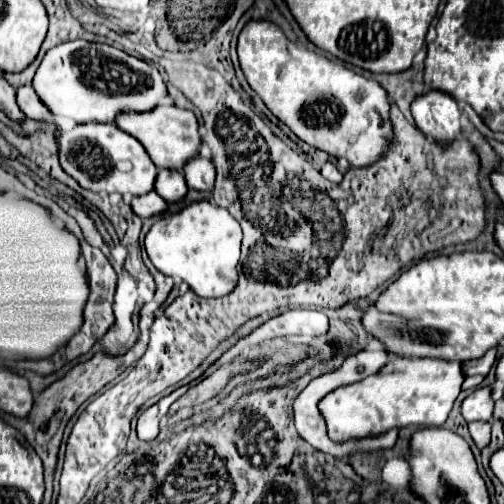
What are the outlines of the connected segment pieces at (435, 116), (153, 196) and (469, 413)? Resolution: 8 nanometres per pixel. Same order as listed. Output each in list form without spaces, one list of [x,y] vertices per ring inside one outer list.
[[[438,90],[416,98],[412,104],[412,116],[416,126],[426,136],[432,136],[432,140],[442,148],[448,148],[462,132],[460,108],[456,100]]]
[[[148,192],[148,196],[138,196],[132,200],[132,210],[140,218],[152,218],[164,214],[168,210],[168,204],[156,192]]]
[[[476,388],[468,398],[462,402],[462,416],[466,422],[488,422],[492,418],[494,402],[490,398],[490,388]]]

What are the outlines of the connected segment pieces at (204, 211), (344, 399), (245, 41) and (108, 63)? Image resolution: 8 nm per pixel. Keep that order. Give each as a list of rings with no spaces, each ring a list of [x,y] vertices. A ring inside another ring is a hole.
[[[196,202],[178,214],[162,216],[146,234],[146,252],[158,272],[180,278],[200,298],[222,298],[238,286],[242,228],[238,220],[220,206]]]
[[[392,358],[376,376],[362,382],[338,388],[320,402],[328,434],[332,440],[342,442],[368,434],[380,434],[394,426],[442,426],[458,398],[464,382],[460,362],[440,358]]]
[[[264,20],[244,26],[238,38],[238,58],[250,88],[302,142],[338,160],[344,158],[354,168],[366,168],[382,160],[390,150],[394,142],[390,122],[392,98],[376,80],[368,80],[312,50],[298,48],[276,24]],[[308,118],[324,120],[314,126]]]
[[[86,40],[64,42],[48,50],[36,70],[32,86],[54,116],[70,118],[76,124],[116,124],[116,116],[126,110],[150,112],[152,108],[170,102],[168,88],[158,68],[114,46]]]

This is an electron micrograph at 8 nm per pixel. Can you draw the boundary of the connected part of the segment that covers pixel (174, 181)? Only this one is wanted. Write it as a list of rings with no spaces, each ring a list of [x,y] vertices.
[[[158,170],[156,178],[156,188],[154,188],[168,204],[176,204],[188,194],[188,186],[184,180],[182,172],[172,172],[172,170]]]

